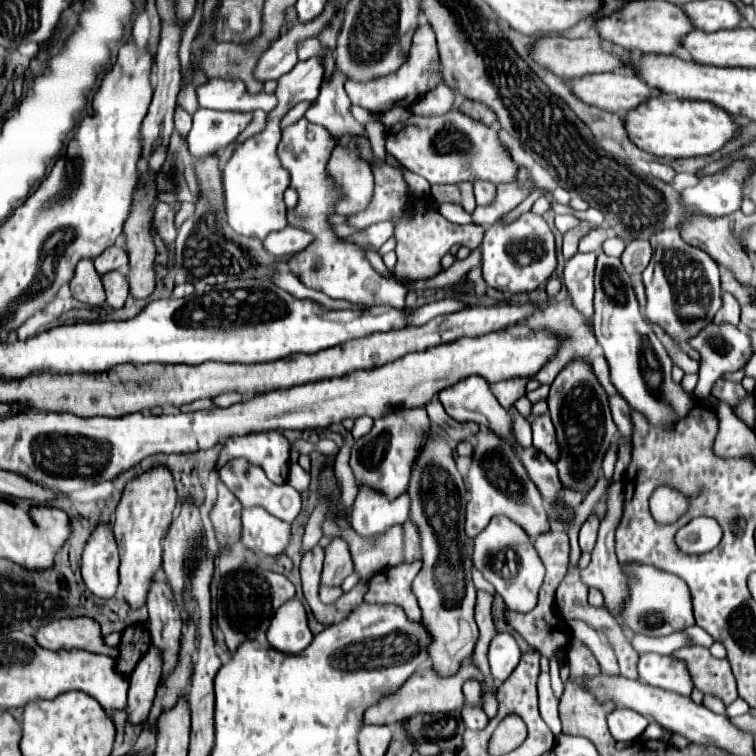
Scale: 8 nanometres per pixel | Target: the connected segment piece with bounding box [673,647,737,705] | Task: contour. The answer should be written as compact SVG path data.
M683 647L675 651L673 657L687 661L693 683L701 693L715 695L725 705L737 699L735 677L731 675L731 667L727 665L727 659L713 657L707 647Z

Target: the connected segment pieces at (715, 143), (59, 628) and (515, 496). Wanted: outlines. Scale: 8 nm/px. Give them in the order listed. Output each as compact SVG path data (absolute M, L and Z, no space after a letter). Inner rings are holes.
M667 95L651 97L649 101L629 109L625 113L623 123L633 145L637 145L639 149L651 155L667 157L667 159L697 157L719 151L739 129L739 125L733 121L733 117L727 111L707 101L677 99Z
M89 617L51 621L49 625L37 629L35 639L41 647L47 647L51 651L85 649L91 653L119 657L119 647L105 645L99 623L89 619Z
M477 433L477 447L473 453L473 465L469 471L469 493L471 501L467 503L467 519L465 519L465 535L475 537L479 531L487 527L491 517L505 515L519 527L527 529L531 539L549 533L551 521L547 517L547 509L539 489L527 479L527 471L519 463L513 453L511 443L499 439L495 433Z

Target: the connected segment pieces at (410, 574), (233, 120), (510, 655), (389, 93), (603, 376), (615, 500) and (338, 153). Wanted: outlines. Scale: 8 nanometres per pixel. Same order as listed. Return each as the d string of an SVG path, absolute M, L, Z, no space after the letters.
M421 561L403 563L395 567L387 567L379 571L369 581L369 591L365 595L365 603L393 603L399 605L409 621L421 621L421 615L417 613L417 603L411 593L411 581L415 579L415 573L419 573Z
M197 109L189 131L189 153L203 157L231 145L239 133L251 123L253 113L223 113L213 109Z
M509 633L495 635L489 643L489 665L493 679L497 683L503 683L517 667L519 657L521 657L519 645Z
M421 25L415 31L413 45L409 51L409 59L407 59L407 63L403 63L403 67L399 67L399 71L395 71L383 79L367 81L367 83L347 81L347 95L349 95L351 103L357 107L363 107L363 109L373 111L373 113L383 113L395 105L409 109L421 95L435 89L439 81L441 81L441 71L439 71L439 55L437 55L435 33L429 25Z
M599 355L599 357L595 357L589 360L591 368L595 375L597 375L597 379L599 379L599 383L605 387L605 391L609 393L609 395L613 395L613 393L617 393L615 391L615 387L613 383L611 383L610 379L610 371L609 365L607 361L605 361L605 357L603 355Z
M613 481L611 487L609 487L609 493L607 493L607 511L601 519L601 525L599 525L599 535L597 535L597 543L595 543L595 549L591 551L591 563L581 571L581 581L587 583L589 587L597 587L603 591L605 595L605 605L607 609L617 617L623 603L625 603L625 597L627 597L627 587L625 587L625 577L621 573L621 567L619 567L619 561L617 561L617 555L615 555L615 529L621 521L621 515L623 515L623 501L625 501L625 493L623 493L623 485Z
M353 141L337 143L329 161L329 173L343 187L345 199L337 205L339 215L353 215L367 209L373 197L373 169L361 159L359 149Z

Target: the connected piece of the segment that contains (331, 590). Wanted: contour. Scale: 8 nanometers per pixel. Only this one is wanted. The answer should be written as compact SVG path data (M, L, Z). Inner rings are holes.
M321 585L319 595L321 595L321 601L323 601L323 603L335 603L335 601L343 595L343 591L337 589L337 587L323 587L323 585Z

